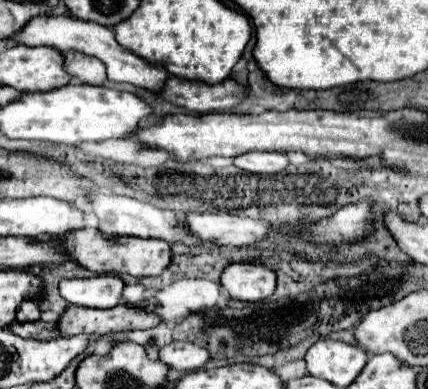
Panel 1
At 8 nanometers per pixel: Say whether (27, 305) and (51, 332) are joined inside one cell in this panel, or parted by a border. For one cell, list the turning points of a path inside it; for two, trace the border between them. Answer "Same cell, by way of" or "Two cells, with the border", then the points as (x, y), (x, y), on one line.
Two cells, with the border (15, 321), (21, 323), (28, 323), (37, 322), (38, 320), (41, 320)

